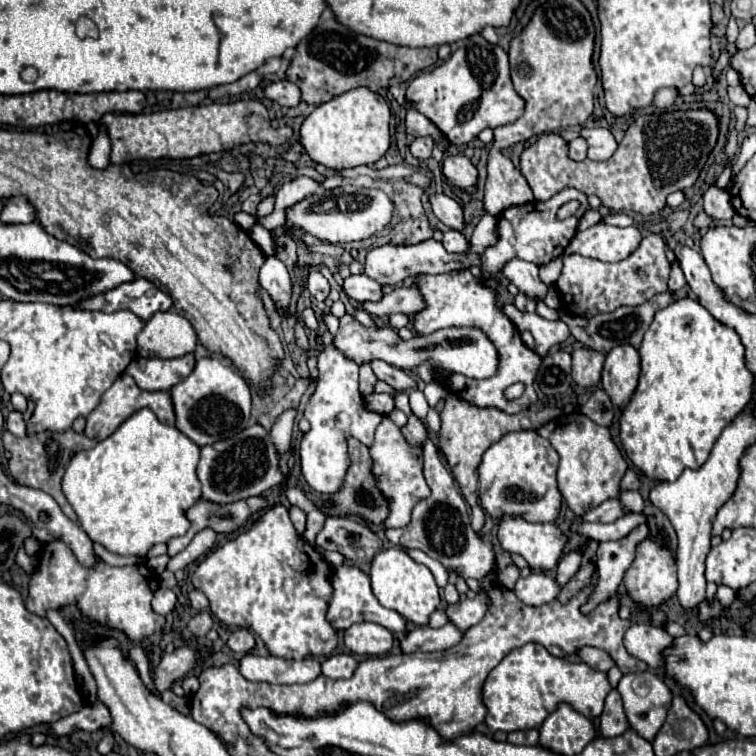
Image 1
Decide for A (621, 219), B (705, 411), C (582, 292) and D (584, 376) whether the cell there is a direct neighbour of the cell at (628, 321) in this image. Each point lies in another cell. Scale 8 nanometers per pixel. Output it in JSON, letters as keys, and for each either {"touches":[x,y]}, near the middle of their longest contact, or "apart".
{"A":"apart","B":{"touches":[657,310]},"C":{"touches":[614,309]},"D":{"touches":[595,350]}}

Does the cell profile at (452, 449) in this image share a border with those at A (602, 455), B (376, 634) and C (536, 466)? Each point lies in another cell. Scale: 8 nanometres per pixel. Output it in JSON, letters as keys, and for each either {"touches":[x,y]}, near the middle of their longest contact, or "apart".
{"A":{"touches":[549,421]},"B":"apart","C":{"touches":[481,460]}}

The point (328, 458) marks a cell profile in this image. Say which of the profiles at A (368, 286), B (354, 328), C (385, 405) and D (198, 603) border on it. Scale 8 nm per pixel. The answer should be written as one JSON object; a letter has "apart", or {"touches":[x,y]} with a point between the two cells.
{"A":"apart","B":{"touches":[345,354]},"C":{"touches":[371,409]},"D":"apart"}

